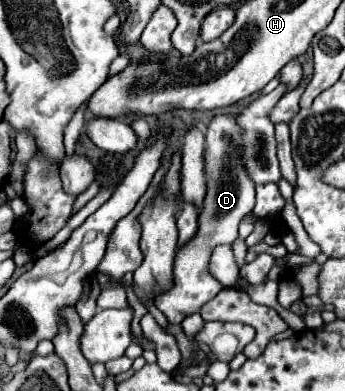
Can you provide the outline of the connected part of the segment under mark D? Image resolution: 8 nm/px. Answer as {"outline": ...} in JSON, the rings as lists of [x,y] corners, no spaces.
{"outline":[[[216,114],[208,124],[204,150],[206,196],[198,214],[198,232],[192,240],[178,246],[174,258],[172,288],[154,296],[156,308],[166,314],[170,324],[180,324],[188,314],[200,312],[202,304],[212,300],[224,288],[208,270],[212,250],[220,244],[232,244],[238,238],[240,220],[254,208],[254,182],[242,162],[242,134],[244,132],[238,126],[238,114]]]}

